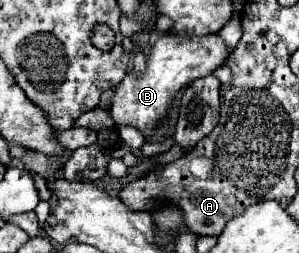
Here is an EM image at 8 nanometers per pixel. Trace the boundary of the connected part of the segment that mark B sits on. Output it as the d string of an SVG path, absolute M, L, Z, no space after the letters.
M164 34L150 52L146 62L146 72L136 74L128 72L124 80L114 88L114 98L110 106L110 116L114 118L116 126L130 124L138 128L142 134L150 134L156 122L166 116L176 92L182 86L192 84L196 78L208 76L210 72L224 66L230 58L228 44L218 34L204 34L204 36L178 36L178 34Z

